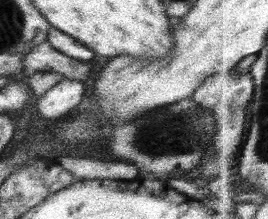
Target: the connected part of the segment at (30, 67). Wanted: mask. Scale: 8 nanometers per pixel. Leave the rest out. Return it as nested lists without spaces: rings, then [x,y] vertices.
[[[46,40],[32,46],[30,52],[22,56],[22,67],[28,77],[34,72],[56,72],[66,79],[83,82],[91,78],[92,66],[91,62],[78,61],[60,53]]]

